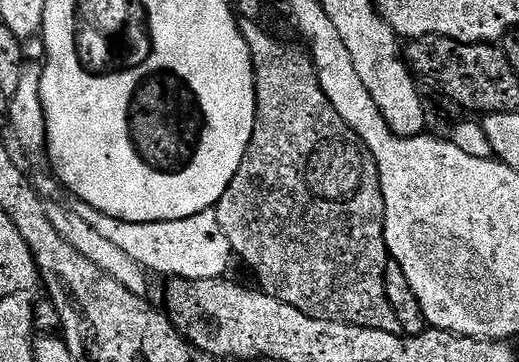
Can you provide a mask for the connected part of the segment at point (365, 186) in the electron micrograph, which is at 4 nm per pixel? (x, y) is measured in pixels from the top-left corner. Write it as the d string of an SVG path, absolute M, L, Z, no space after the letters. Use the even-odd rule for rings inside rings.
M240 21L240 30L250 47L252 66L256 76L256 118L254 119L254 131L250 143L246 147L246 155L220 202L214 206L214 212L218 219L218 227L222 227L226 239L230 239L230 247L237 258L240 257L256 272L255 284L266 294L274 299L282 299L282 303L290 303L290 307L298 307L311 317L321 317L327 321L344 321L348 325L358 327L374 327L378 331L400 332L400 324L394 315L394 307L386 299L386 287L384 286L384 272L390 260L386 239L384 238L384 196L380 190L380 172L376 161L372 158L372 152L368 150L364 140L356 134L340 118L330 99L322 91L318 83L316 68L312 58L308 56L303 48L295 49L292 45L283 45L280 41L268 37L268 33L262 27L260 21Z

